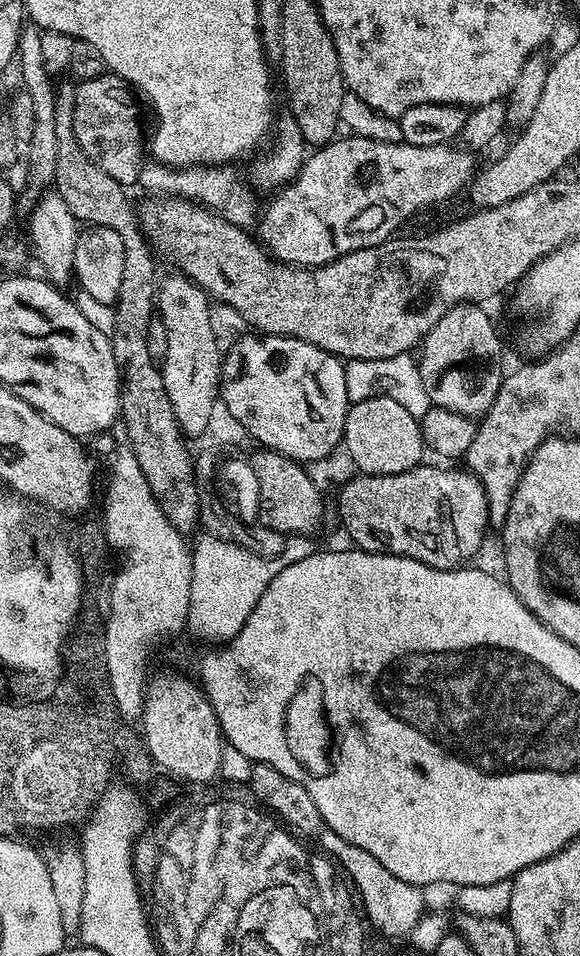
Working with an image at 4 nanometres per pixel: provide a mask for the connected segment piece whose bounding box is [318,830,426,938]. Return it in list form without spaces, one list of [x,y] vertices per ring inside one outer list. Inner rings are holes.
[[[324,830],[319,833],[319,840],[321,846],[325,848],[323,851],[339,865],[343,875],[354,885],[362,901],[362,911],[368,917],[373,929],[385,938],[391,938],[391,936],[408,938],[415,924],[426,912],[424,896],[420,893],[423,891],[415,884],[402,882],[402,878],[394,878],[394,874],[390,874],[390,870],[386,870],[386,866],[382,866],[382,862],[374,858],[374,854],[366,854],[366,850],[346,842],[346,838],[338,834]]]

